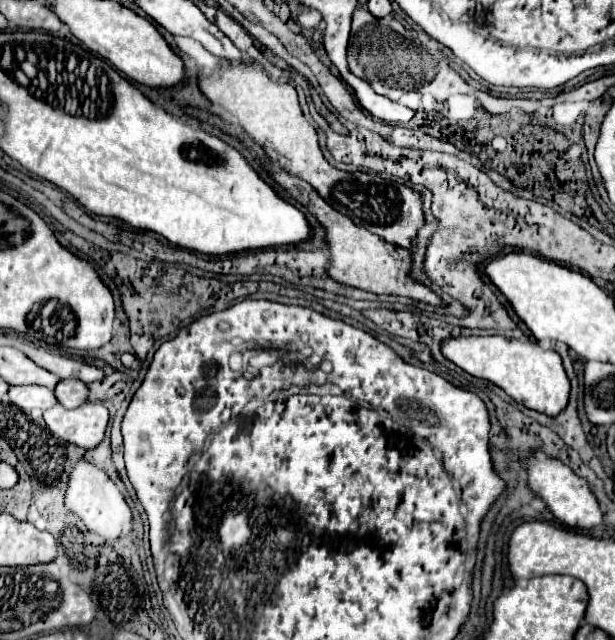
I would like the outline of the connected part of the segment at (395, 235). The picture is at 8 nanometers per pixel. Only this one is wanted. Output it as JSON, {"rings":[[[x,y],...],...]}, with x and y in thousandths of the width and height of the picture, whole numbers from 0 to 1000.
{"rings":[[[400,94],[358,97],[338,119],[322,119],[322,138],[345,163],[361,166],[371,178],[384,181],[403,213],[420,222],[442,250],[475,275],[501,284],[537,322],[543,322],[543,328],[563,334],[579,353],[654,388],[663,388],[673,378],[676,359],[689,350],[683,306],[673,297],[611,272],[569,272],[537,259],[524,244],[514,203],[494,184],[481,141],[472,128],[442,125],[423,100]]]}

